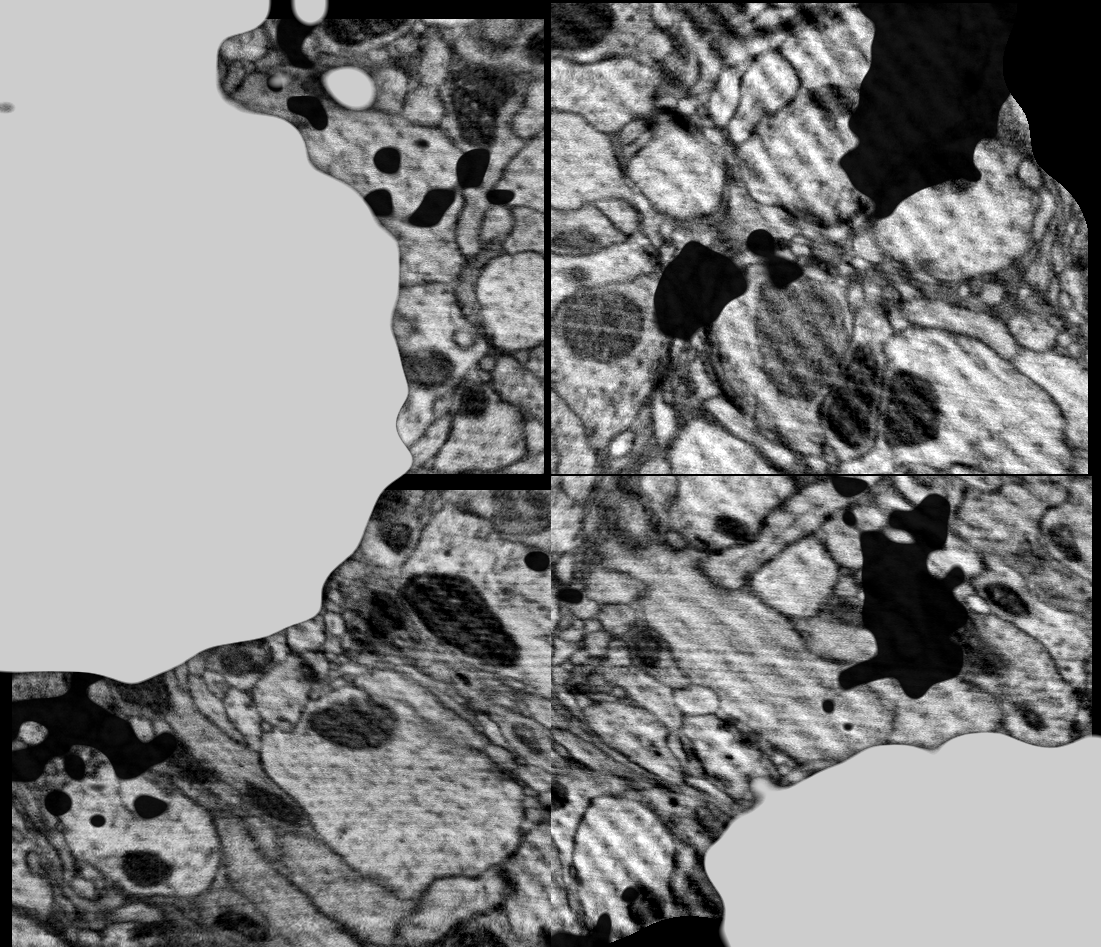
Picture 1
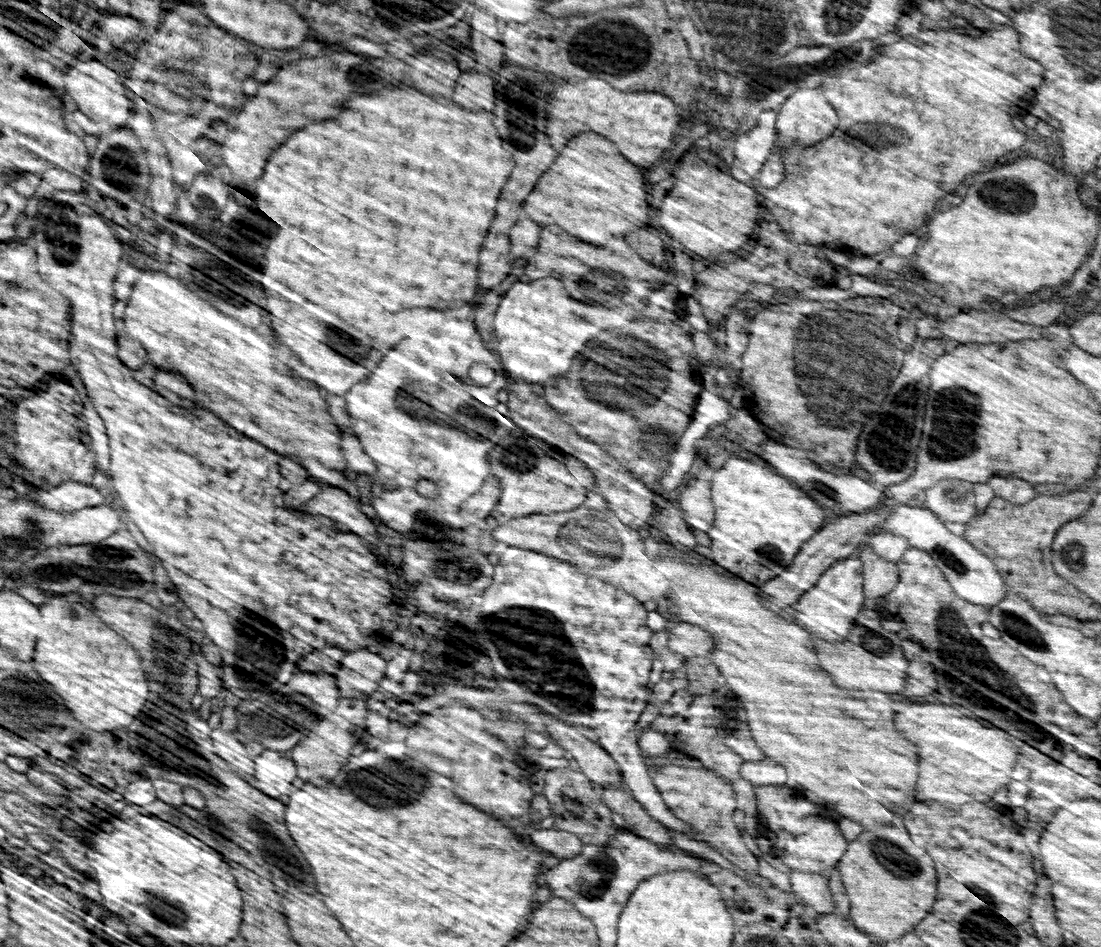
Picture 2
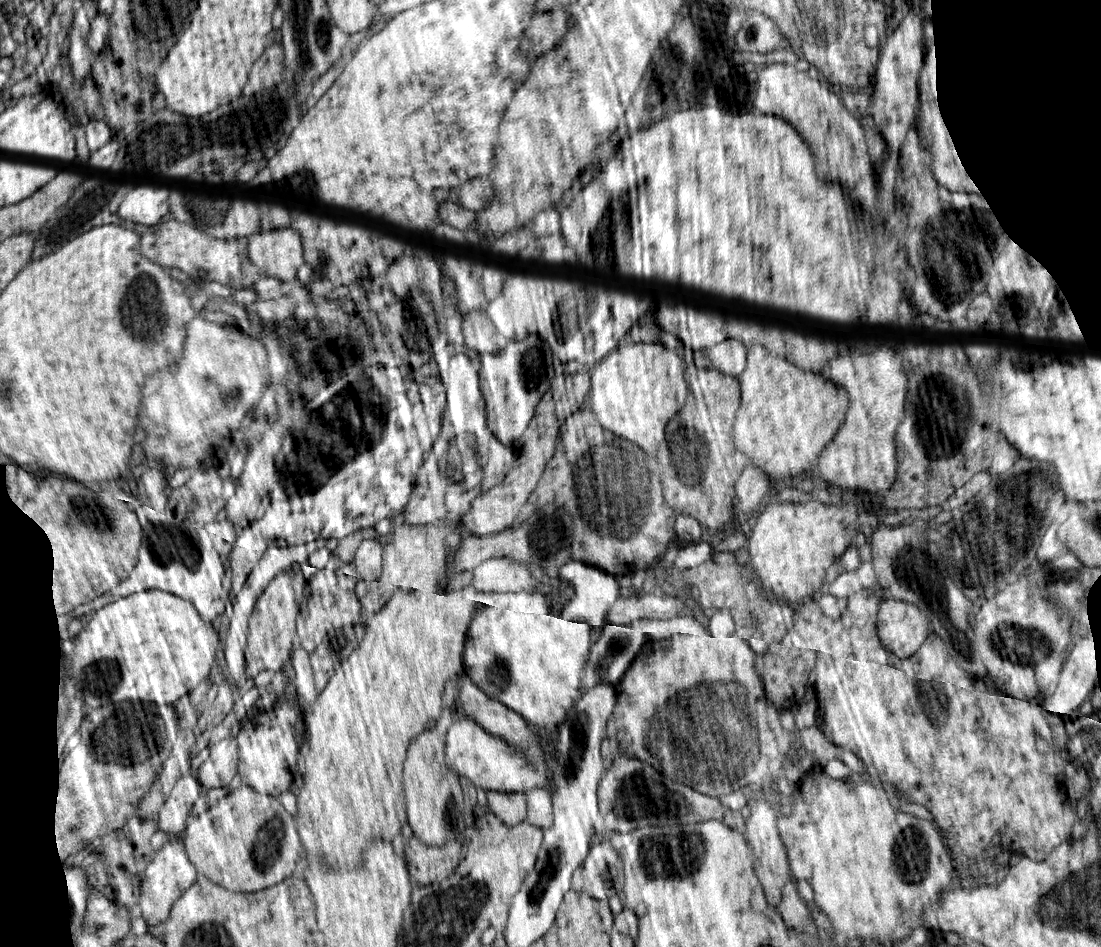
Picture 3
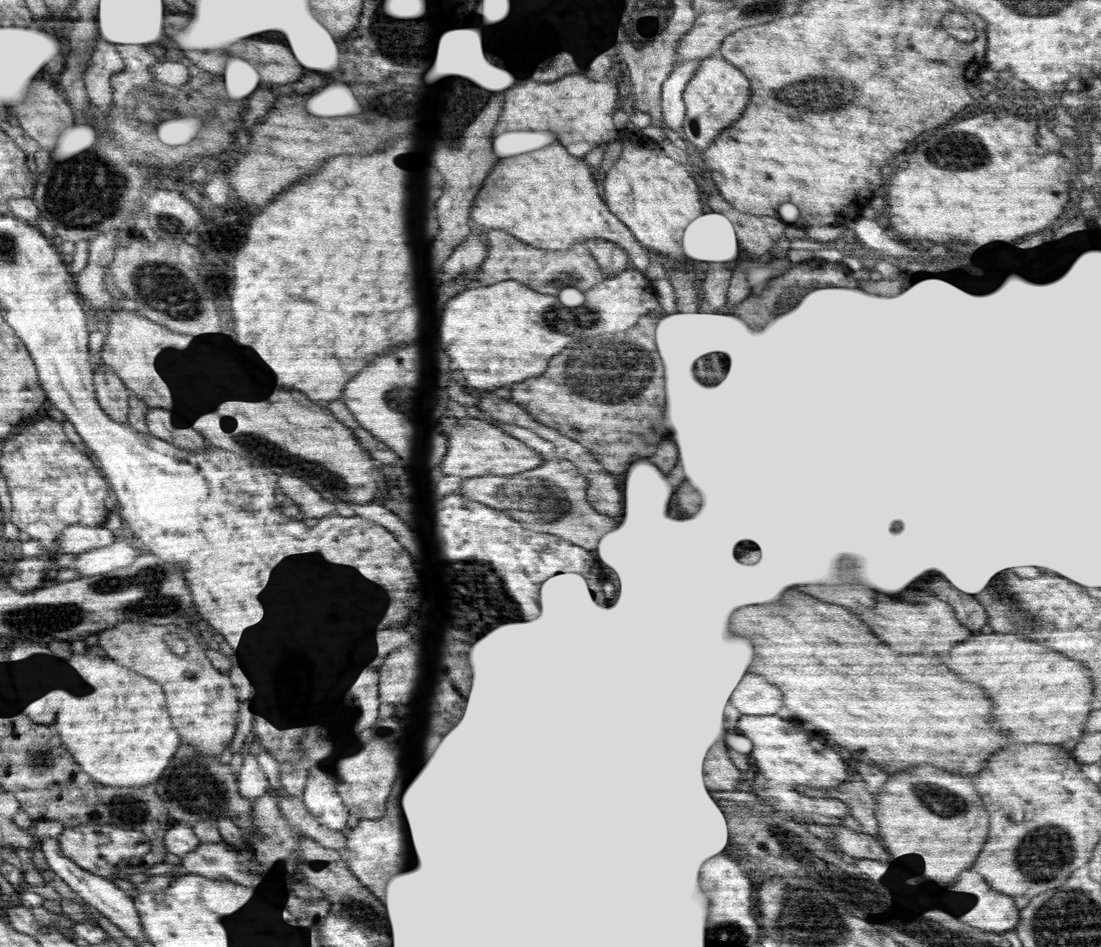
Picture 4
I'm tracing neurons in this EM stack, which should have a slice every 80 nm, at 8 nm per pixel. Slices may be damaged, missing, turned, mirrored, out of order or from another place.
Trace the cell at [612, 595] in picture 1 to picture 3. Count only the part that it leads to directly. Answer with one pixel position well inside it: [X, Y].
[367, 560]

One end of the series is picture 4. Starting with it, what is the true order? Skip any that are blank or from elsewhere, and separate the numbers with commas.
4, 1, 2, 3

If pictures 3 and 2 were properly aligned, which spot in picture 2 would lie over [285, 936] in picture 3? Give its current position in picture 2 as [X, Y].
[960, 836]

